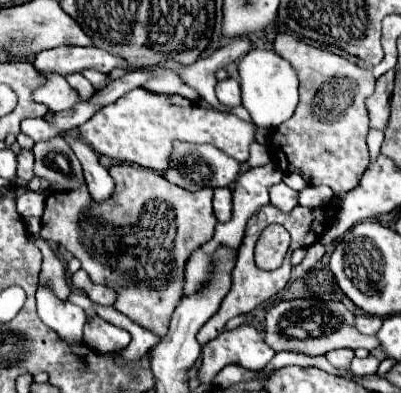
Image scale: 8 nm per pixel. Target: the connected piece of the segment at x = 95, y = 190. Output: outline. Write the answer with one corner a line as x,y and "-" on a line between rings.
64,135
64,139
70,143
70,147
74,149
76,157
84,167
84,177
86,177
86,187
90,197
98,203
110,199
114,193
114,179
110,177
108,169
100,165
98,155
92,151
92,147
70,135

